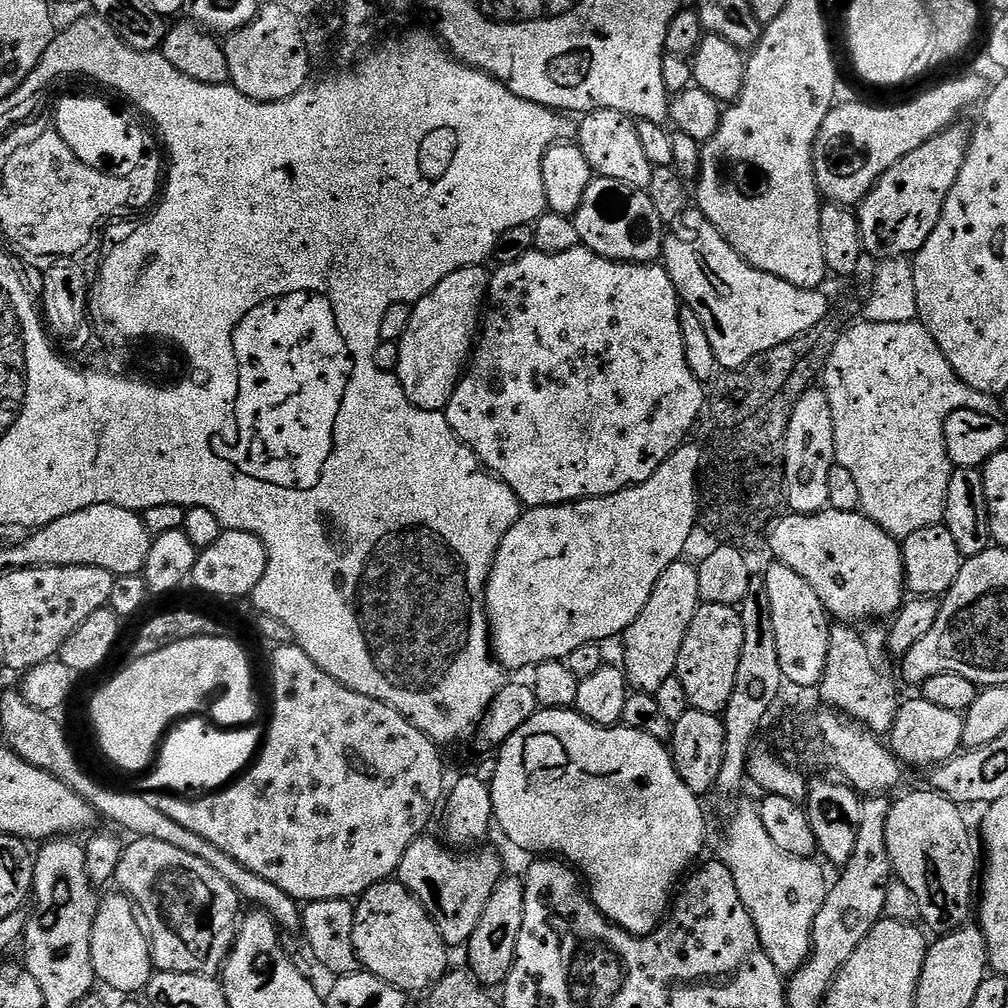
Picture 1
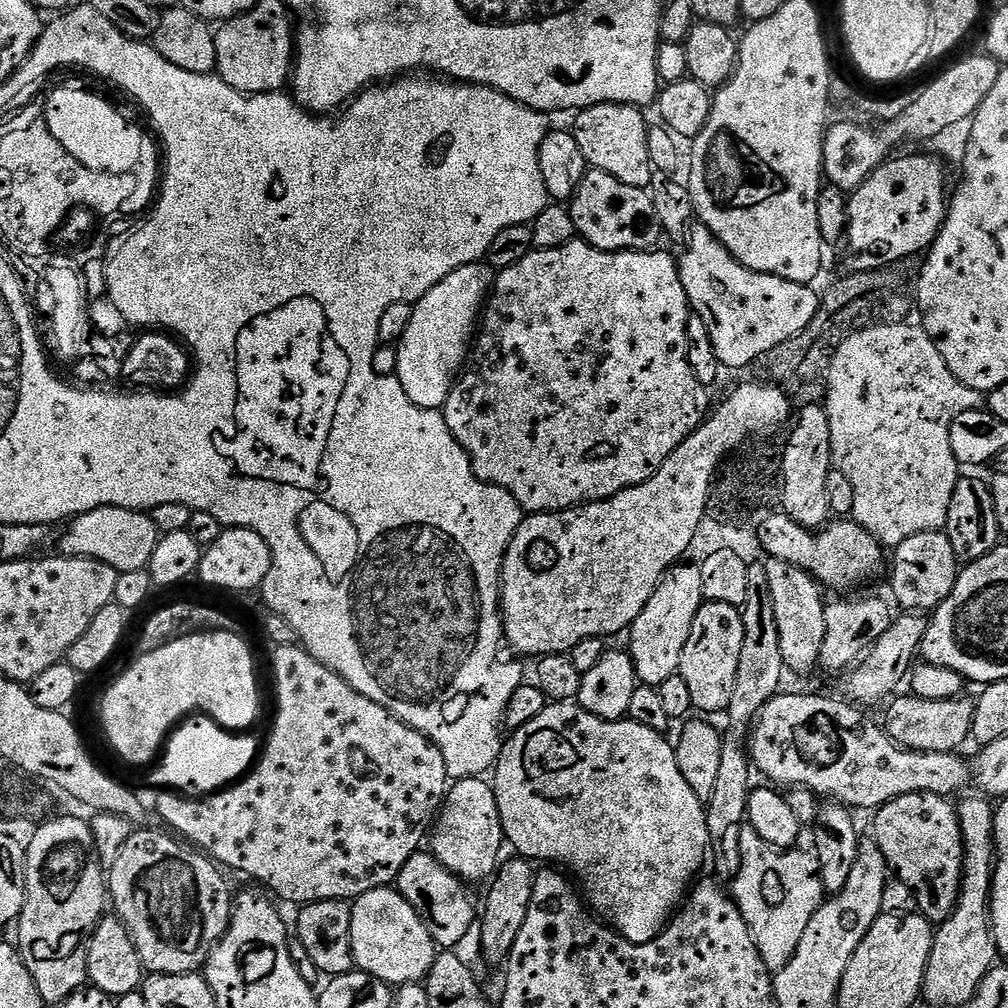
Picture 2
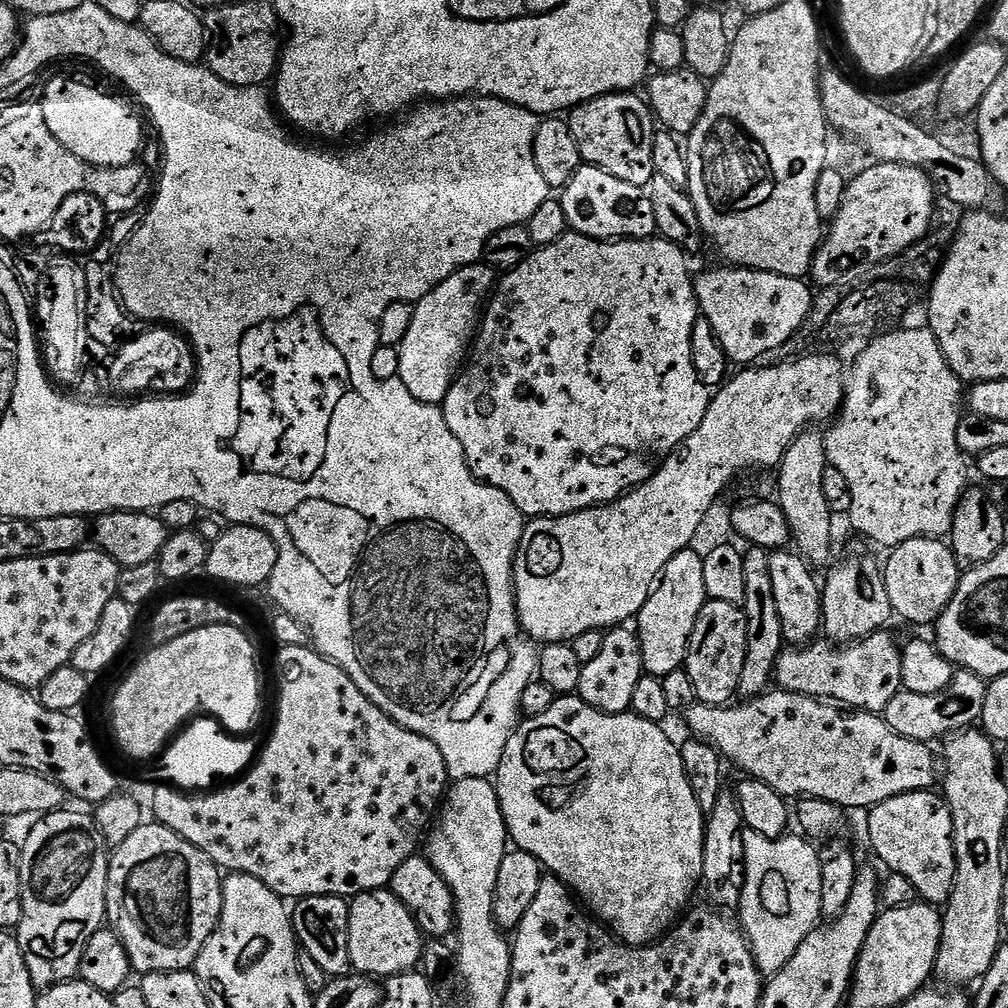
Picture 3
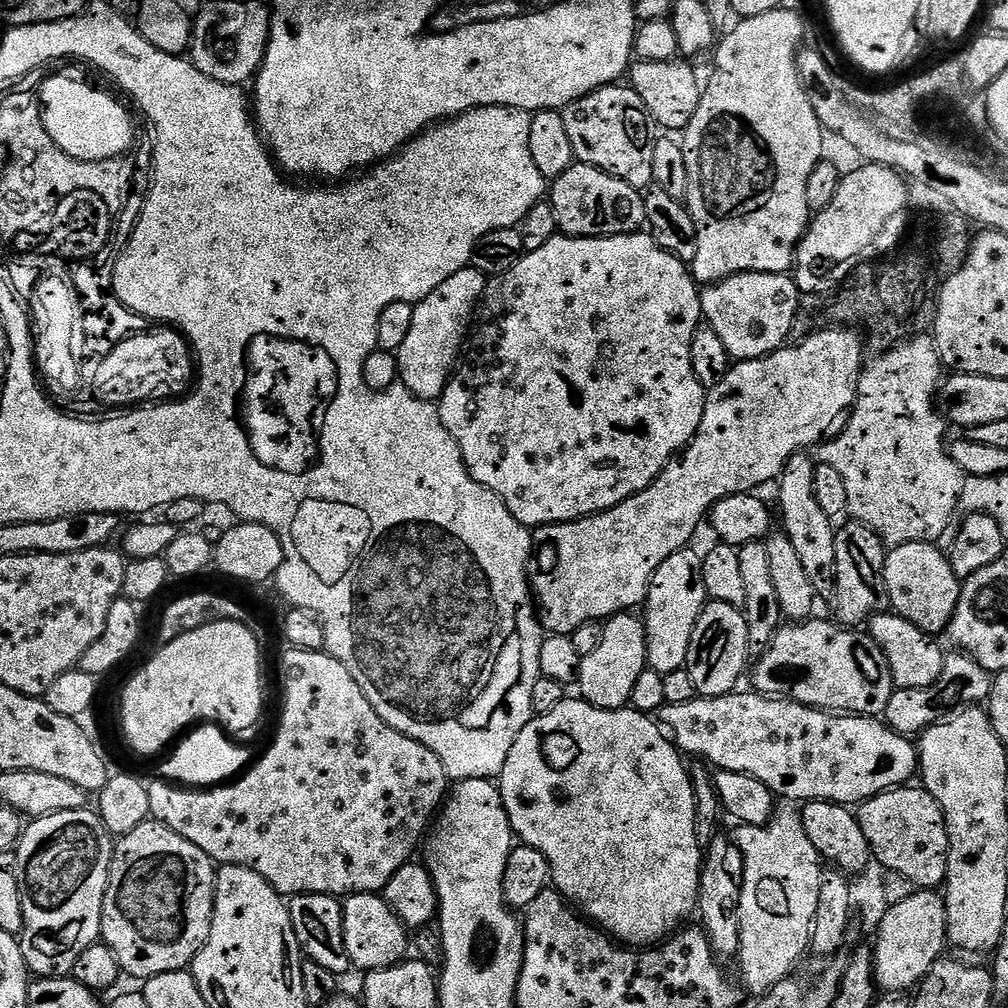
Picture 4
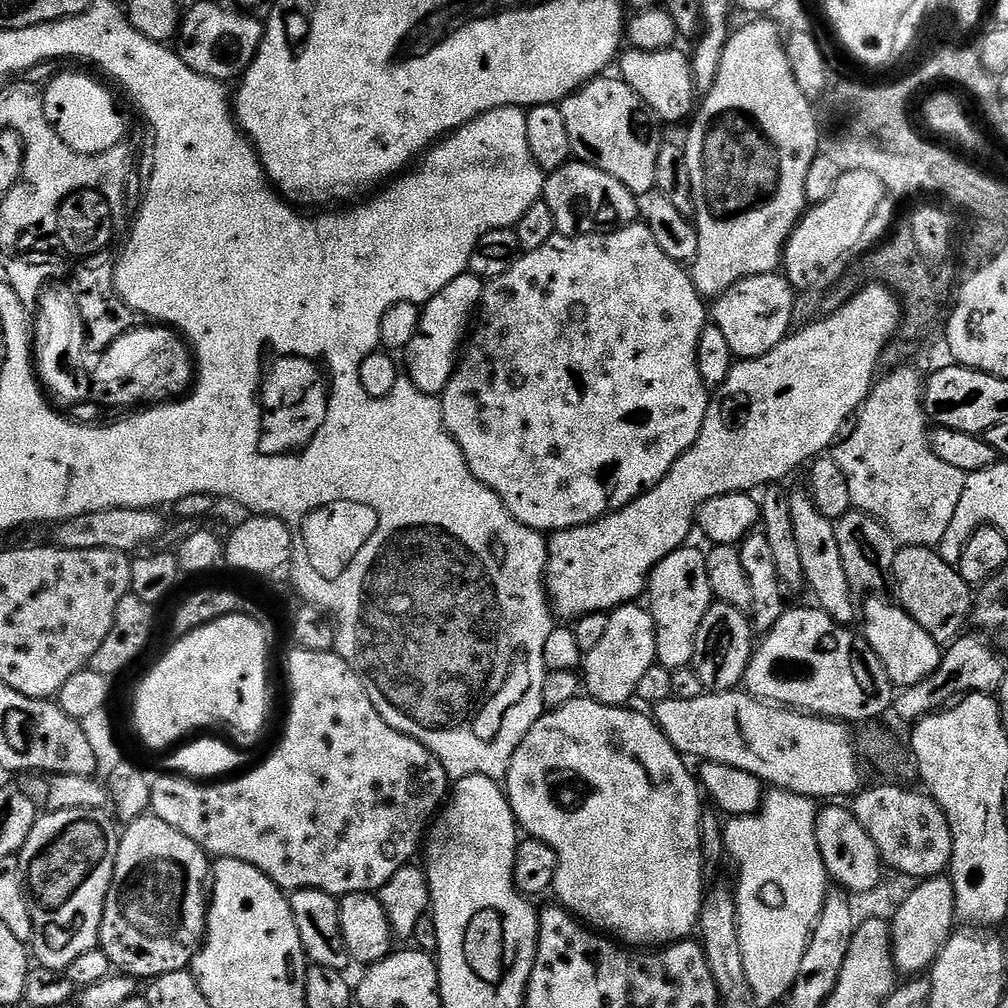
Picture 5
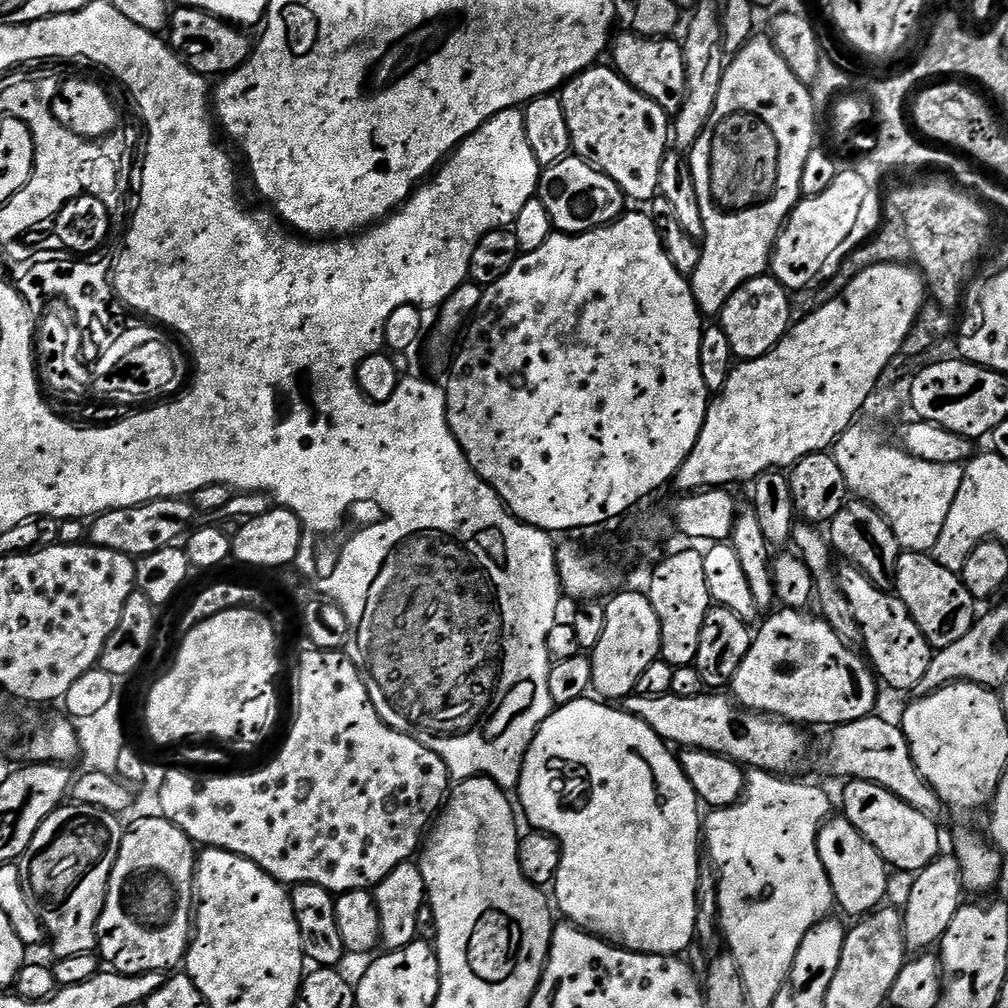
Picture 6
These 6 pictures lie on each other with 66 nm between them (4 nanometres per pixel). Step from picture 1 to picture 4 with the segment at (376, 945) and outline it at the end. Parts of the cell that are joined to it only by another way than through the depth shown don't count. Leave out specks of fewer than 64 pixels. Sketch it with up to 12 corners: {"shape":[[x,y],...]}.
{"shape":[[375,892],[343,901],[346,950],[361,973],[400,963],[410,932]]}

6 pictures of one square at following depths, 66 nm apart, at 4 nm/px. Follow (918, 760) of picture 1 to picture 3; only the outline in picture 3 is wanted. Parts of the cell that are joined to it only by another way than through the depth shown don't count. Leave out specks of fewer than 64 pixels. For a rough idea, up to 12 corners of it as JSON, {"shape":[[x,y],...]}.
{"shape":[[960,670],[938,694],[894,694],[890,730],[933,742],[971,729],[985,677]]}

